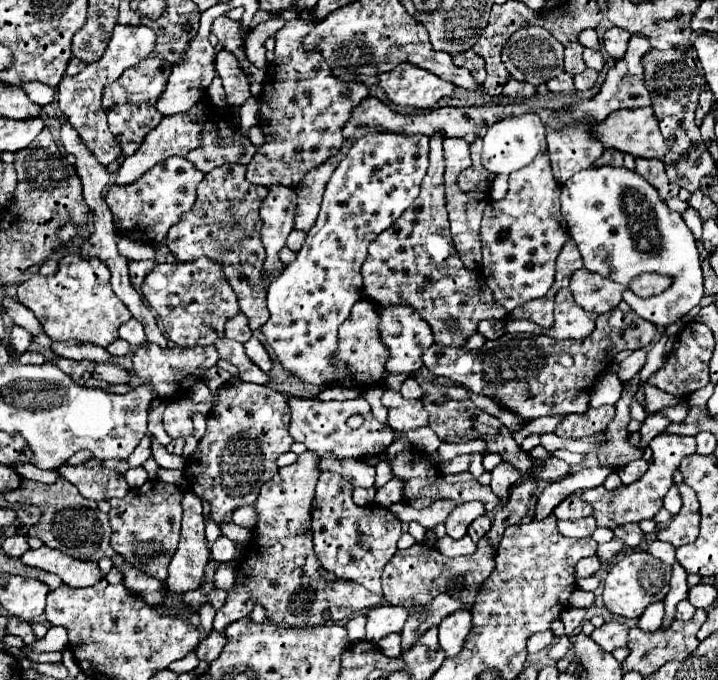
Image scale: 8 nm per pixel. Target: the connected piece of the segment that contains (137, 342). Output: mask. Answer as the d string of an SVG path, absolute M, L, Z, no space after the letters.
M130 319L128 323L124 323L120 327L120 339L128 341L132 347L140 347L146 343L146 335L144 335L144 329L142 325L136 321L136 319Z

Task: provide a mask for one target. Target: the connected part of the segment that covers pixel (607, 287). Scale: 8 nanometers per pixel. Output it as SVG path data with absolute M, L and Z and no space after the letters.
M584 267L572 275L569 289L574 299L584 309L594 313L604 313L614 309L614 305L622 301L622 291L624 291L622 285L608 281L598 273L590 273Z

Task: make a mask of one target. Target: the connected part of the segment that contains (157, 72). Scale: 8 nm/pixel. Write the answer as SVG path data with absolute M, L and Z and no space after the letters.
M150 57L146 61L140 61L134 67L126 69L118 81L104 87L102 107L108 115L110 131L114 133L114 137L118 137L124 157L132 155L144 141L146 133L150 133L150 129L154 129L162 121L162 115L156 111L156 101L162 95L162 89L166 87L170 69L172 69L172 65L162 61L160 57Z

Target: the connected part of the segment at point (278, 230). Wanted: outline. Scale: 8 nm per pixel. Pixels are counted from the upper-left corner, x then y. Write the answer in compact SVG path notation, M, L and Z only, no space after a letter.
M274 185L268 189L268 195L260 207L260 217L264 221L260 235L266 249L266 261L262 265L262 287L270 285L270 281L284 269L278 253L286 245L286 237L294 229L294 207L294 189L284 185Z

